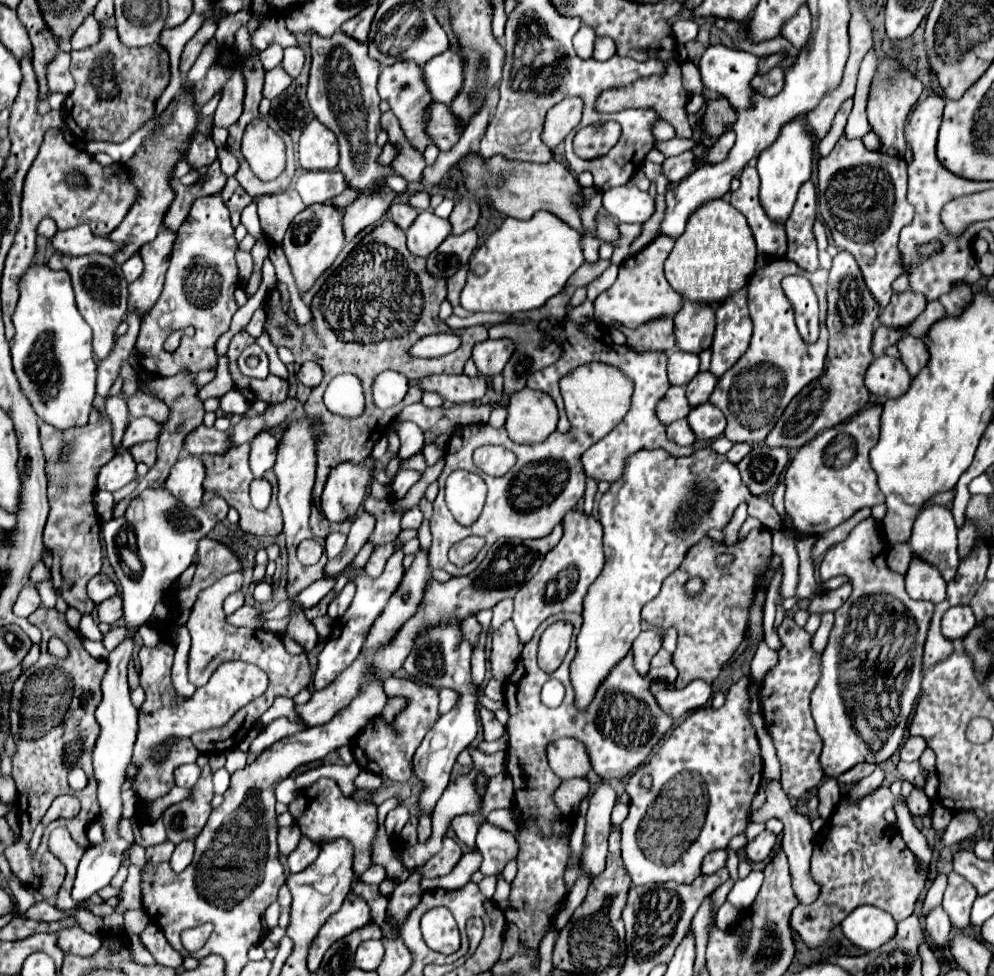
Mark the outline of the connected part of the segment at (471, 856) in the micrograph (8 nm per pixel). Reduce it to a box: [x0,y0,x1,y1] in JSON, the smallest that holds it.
[422,851,482,889]

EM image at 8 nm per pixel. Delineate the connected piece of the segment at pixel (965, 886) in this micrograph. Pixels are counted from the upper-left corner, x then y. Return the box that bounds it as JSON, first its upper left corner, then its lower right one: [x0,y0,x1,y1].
[942,873,978,933]

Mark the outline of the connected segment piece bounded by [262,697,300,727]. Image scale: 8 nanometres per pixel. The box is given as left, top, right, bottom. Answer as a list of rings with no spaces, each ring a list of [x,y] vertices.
[[[280,697],[280,699],[274,701],[272,709],[268,709],[268,711],[262,715],[262,725],[264,725],[264,727],[270,725],[270,721],[276,721],[276,717],[288,717],[290,721],[300,721],[300,717],[296,717],[294,703],[292,703],[292,699],[288,699],[288,697],[286,697],[286,699]]]

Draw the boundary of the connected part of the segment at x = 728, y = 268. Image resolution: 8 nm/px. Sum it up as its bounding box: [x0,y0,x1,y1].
[666,201,756,305]

